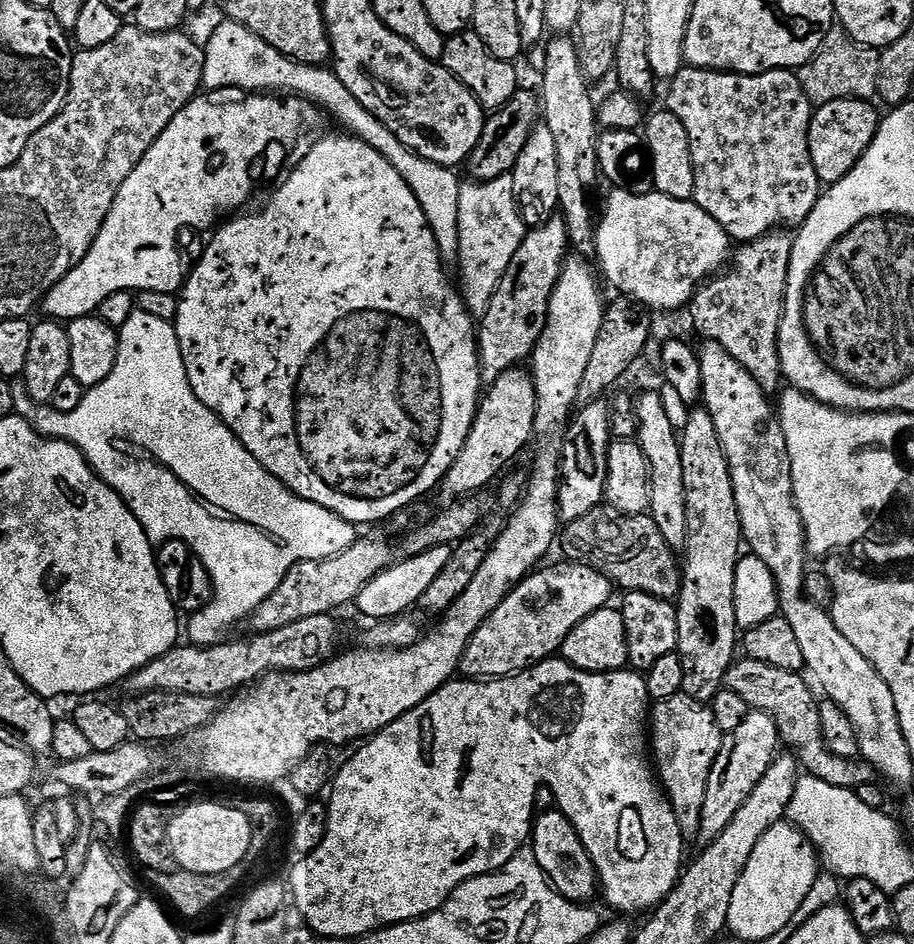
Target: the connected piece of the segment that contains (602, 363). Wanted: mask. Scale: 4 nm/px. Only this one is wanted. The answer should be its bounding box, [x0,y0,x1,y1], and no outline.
[578,298,652,405]

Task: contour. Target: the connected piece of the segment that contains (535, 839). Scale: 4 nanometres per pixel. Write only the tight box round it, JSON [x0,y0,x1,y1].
[530,810,598,902]

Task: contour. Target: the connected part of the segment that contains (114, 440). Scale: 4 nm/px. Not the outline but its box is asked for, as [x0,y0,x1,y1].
[12,310,358,646]

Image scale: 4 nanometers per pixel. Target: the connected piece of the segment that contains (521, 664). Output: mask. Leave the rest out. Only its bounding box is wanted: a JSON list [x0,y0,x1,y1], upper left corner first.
[459,562,614,680]

